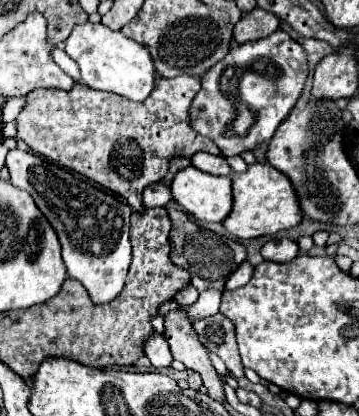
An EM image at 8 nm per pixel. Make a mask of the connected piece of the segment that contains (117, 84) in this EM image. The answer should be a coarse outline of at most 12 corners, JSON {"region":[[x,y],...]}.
{"region":[[81,23],[65,51],[81,83],[145,101],[159,79],[145,45]]}

